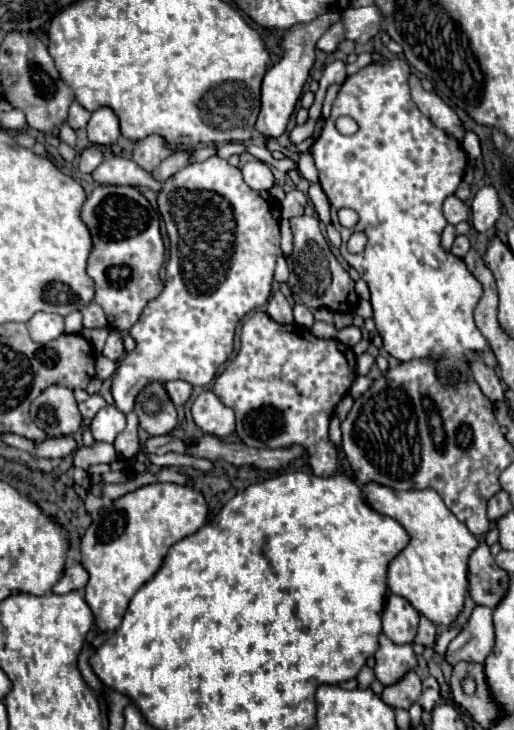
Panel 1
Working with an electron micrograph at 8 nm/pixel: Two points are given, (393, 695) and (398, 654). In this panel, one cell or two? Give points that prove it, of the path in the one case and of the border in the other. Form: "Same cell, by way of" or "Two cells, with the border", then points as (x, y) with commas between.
Two cells, with the border (385, 686), (393, 685), (394, 683), (396, 683), (396, 681), (399, 681), (408, 671), (414, 670)

